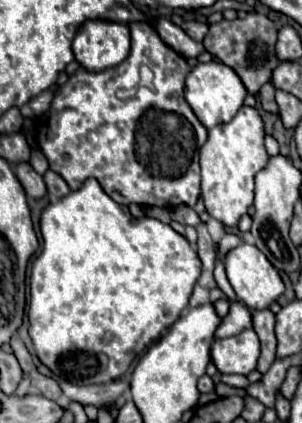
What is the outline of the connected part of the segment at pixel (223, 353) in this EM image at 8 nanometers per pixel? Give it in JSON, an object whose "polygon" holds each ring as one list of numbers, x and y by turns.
{"polygon":[[243,330,237,336,215,340,211,348,213,362,221,374,243,374,247,376,257,368,259,338,255,330]]}

